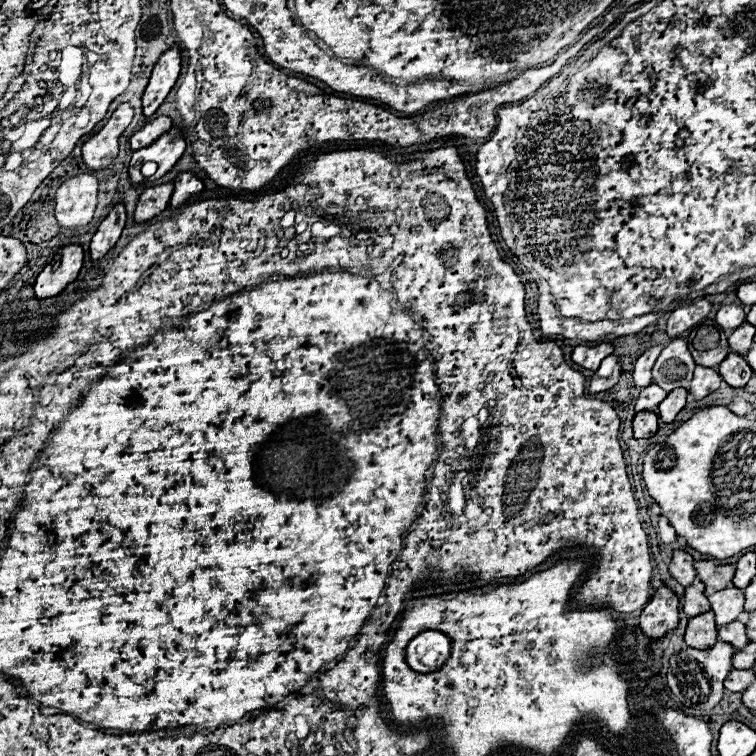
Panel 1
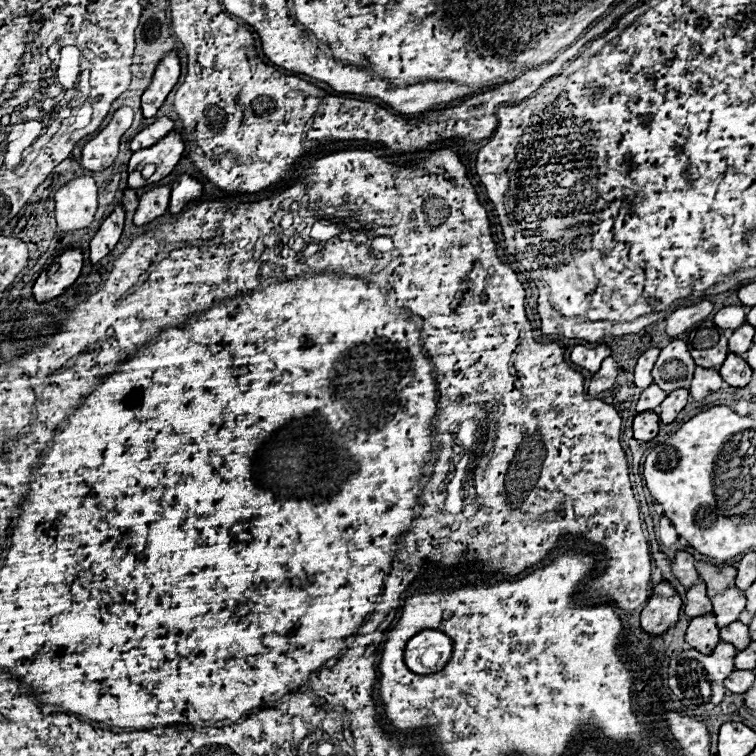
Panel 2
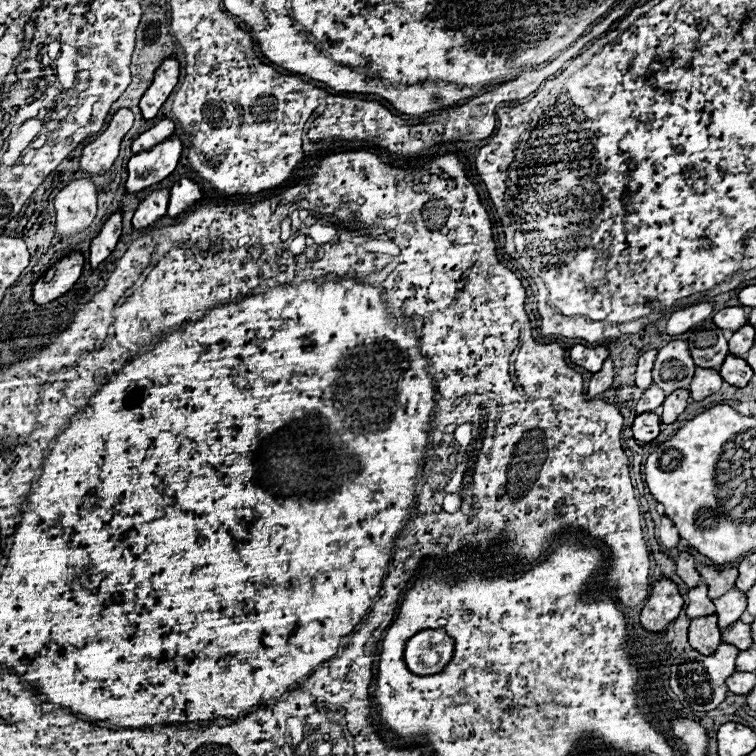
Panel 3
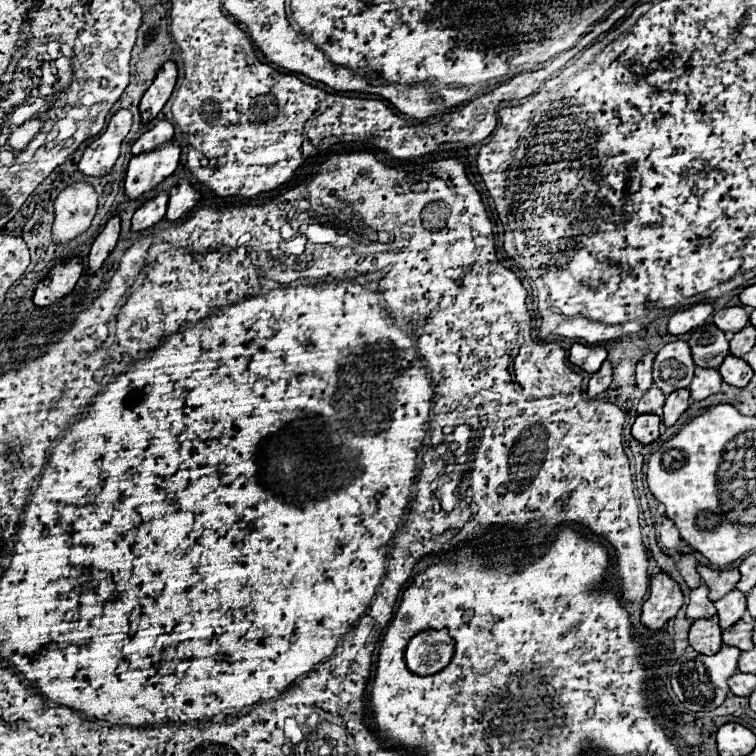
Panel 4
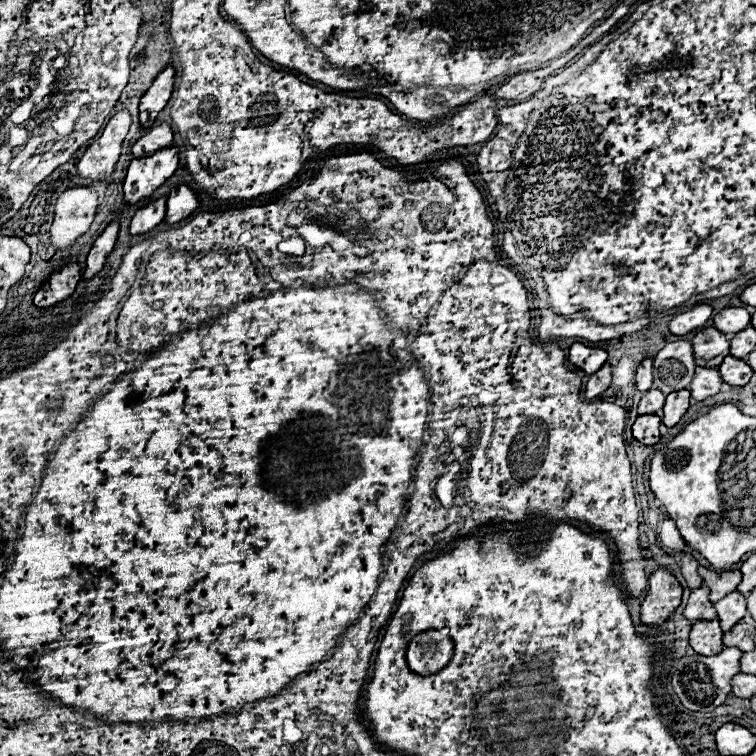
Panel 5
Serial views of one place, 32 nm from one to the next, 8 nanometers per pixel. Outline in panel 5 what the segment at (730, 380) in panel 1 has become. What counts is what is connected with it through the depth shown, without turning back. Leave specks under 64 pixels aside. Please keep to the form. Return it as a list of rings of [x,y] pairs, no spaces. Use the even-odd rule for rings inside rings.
[[[732,356],[724,358],[724,362],[720,364],[718,370],[720,370],[722,380],[730,386],[746,386],[752,378],[752,368],[744,360],[732,358]]]

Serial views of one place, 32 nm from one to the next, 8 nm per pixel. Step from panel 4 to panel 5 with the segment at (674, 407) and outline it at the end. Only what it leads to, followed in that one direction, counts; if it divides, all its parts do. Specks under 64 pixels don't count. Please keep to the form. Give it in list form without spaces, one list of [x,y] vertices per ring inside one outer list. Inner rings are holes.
[[[678,390],[666,396],[666,404],[664,404],[664,416],[662,422],[672,428],[688,410],[690,406],[690,392],[688,390]]]

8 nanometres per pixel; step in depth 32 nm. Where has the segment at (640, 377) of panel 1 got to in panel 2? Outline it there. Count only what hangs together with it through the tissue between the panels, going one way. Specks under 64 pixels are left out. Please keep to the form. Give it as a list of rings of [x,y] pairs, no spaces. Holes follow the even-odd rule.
[[[650,348],[650,350],[646,350],[646,352],[638,358],[636,368],[634,368],[634,384],[636,384],[638,388],[644,388],[644,386],[650,386],[650,384],[652,384],[652,374],[650,374],[650,370],[652,370],[658,354],[660,354],[660,348]]]

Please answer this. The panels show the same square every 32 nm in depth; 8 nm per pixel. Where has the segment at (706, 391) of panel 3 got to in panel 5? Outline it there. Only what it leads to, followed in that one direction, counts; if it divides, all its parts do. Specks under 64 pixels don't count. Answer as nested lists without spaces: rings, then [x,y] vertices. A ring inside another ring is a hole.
[[[696,368],[696,376],[694,380],[690,382],[690,392],[692,392],[692,398],[694,400],[706,400],[708,396],[714,396],[720,392],[720,384],[722,384],[722,378],[718,374],[716,368]]]

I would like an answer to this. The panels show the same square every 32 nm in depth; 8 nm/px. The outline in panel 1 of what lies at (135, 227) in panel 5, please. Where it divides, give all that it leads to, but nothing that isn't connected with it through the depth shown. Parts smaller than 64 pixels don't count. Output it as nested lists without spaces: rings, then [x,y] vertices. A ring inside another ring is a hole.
[[[172,182],[154,186],[154,188],[146,188],[140,194],[140,198],[138,198],[134,220],[136,222],[146,222],[146,220],[154,218],[156,214],[160,214],[168,206],[168,200],[172,196],[172,190],[174,190],[174,184]]]

